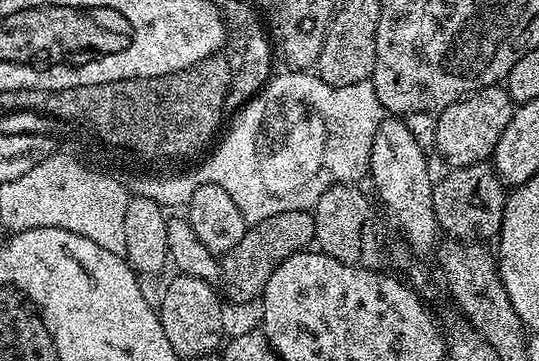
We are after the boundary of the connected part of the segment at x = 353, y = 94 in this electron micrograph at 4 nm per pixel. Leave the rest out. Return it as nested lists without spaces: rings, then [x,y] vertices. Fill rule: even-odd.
[[[312,71],[283,72],[277,77],[275,74],[256,96],[235,114],[236,122],[229,127],[224,138],[219,138],[220,146],[216,145],[203,158],[205,161],[197,169],[180,173],[177,177],[136,177],[132,185],[130,181],[131,192],[137,197],[154,199],[154,203],[165,207],[184,207],[194,195],[194,191],[198,191],[198,187],[217,185],[230,194],[230,199],[234,199],[238,211],[242,211],[242,219],[249,225],[257,225],[262,223],[262,219],[270,219],[270,215],[278,215],[282,211],[311,211],[330,186],[359,182],[359,177],[368,173],[370,147],[374,143],[378,127],[386,119],[386,111],[382,103],[378,103],[374,87],[365,83],[351,89],[335,89]],[[335,157],[336,170],[332,173],[331,165]]]

